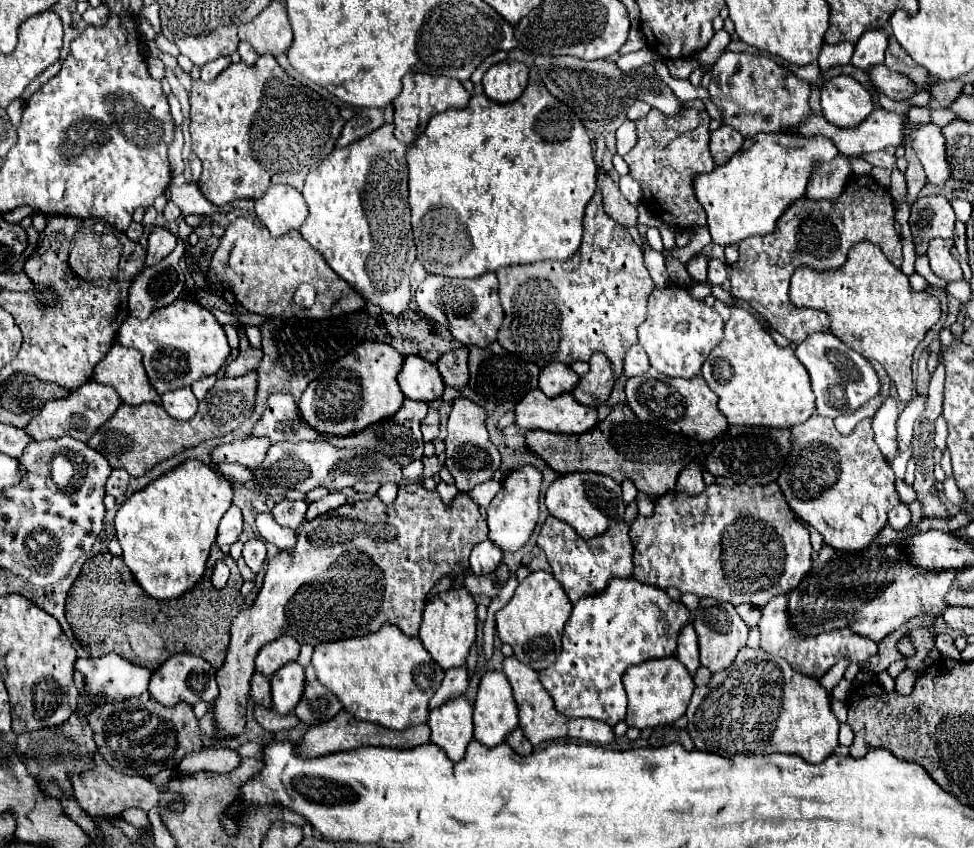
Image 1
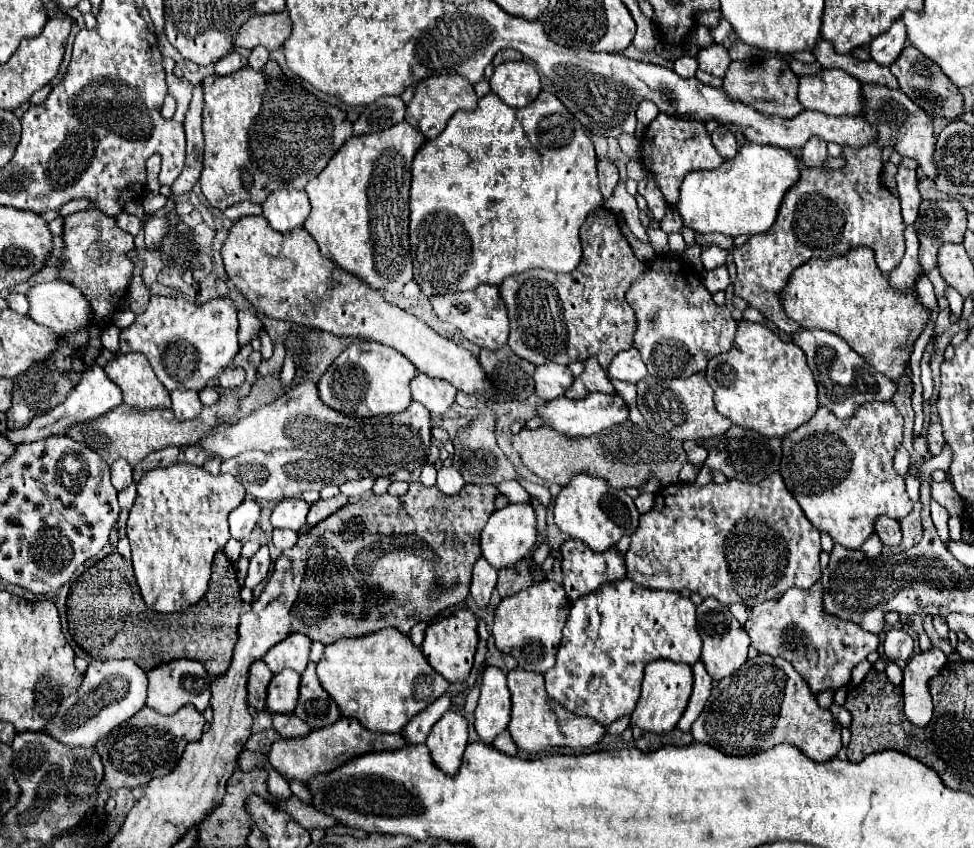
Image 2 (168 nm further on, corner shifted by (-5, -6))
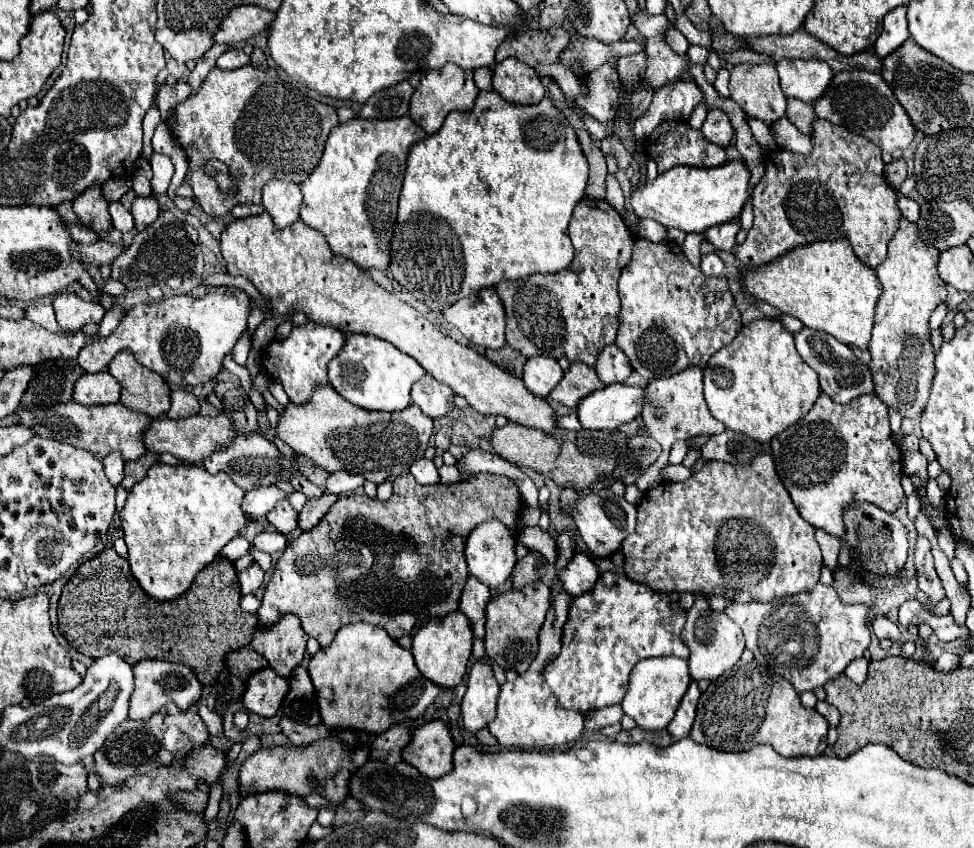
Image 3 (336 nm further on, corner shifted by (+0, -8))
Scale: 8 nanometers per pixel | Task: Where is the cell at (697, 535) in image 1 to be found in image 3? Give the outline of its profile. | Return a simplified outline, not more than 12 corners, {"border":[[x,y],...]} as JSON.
{"border":[[770,452],[660,482],[622,542],[656,592],[772,602],[822,568]]}

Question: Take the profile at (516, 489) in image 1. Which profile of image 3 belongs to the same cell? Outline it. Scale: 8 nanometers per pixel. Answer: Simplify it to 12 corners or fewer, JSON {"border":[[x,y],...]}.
{"border":[[500,520],[470,532],[470,574],[488,588],[510,578],[516,536]]}

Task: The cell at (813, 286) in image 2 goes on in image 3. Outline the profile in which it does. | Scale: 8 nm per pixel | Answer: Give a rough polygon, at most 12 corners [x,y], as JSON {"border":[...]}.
{"border":[[846,238],[748,272],[754,298],[868,350],[882,286]]}

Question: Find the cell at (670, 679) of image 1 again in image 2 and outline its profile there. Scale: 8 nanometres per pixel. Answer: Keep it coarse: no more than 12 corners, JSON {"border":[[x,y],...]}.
{"border":[[645,666],[631,724],[671,732],[687,708],[691,666]]}

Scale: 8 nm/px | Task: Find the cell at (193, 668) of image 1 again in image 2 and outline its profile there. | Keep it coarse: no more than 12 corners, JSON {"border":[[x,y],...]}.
{"border":[[195,660],[147,672],[147,706],[175,714],[209,708],[211,676]]}

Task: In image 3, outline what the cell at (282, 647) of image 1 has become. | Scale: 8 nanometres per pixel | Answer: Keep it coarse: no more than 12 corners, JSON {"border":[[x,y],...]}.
{"border":[[300,620],[256,630],[250,646],[290,678],[304,658]]}

